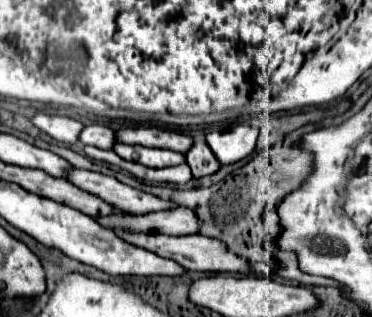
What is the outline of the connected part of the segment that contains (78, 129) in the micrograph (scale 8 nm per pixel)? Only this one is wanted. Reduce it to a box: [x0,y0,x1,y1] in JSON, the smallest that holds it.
[32,113,84,145]

